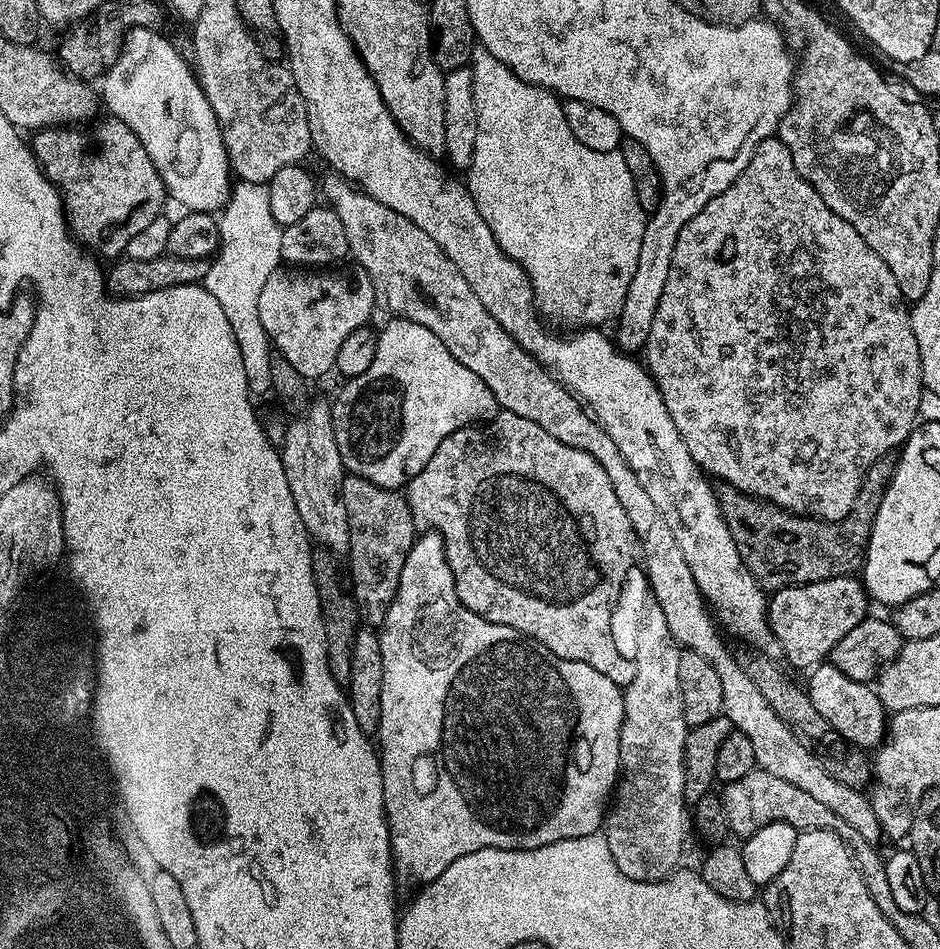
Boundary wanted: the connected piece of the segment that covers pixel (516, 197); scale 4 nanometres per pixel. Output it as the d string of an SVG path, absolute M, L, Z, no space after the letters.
M477 50L472 53L472 81L474 82L474 100L476 102L476 117L478 118L478 134L474 144L472 165L466 170L466 187L478 206L478 214L490 226L498 246L514 262L518 262L526 270L532 283L532 292L536 295L539 311L549 321L557 320L560 324L573 324L573 329L583 330L604 326L607 320L615 321L622 310L622 302L626 302L626 290L630 290L630 282L634 279L634 270L638 270L638 254L642 254L642 234L646 214L642 206L638 206L638 194L634 190L634 178L630 178L630 170L626 166L626 158L617 150L603 152L590 150L590 146L582 146L574 134L570 134L570 126L564 117L564 105L546 88L528 84L518 74L514 74L501 60L487 50Z

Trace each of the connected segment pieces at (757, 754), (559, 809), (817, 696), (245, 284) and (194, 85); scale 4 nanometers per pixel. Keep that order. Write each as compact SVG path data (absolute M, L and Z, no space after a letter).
M335 174L329 177L322 184L323 199L325 196L328 199L325 201L336 211L338 218L342 218L351 259L356 259L353 261L358 267L366 270L376 291L377 305L385 308L389 317L426 326L426 330L430 330L430 334L434 334L438 342L442 342L442 346L446 346L446 350L462 362L462 366L474 370L474 374L486 382L490 394L494 394L497 409L538 422L546 434L554 434L558 442L566 442L566 446L574 446L590 454L590 458L606 470L614 486L614 494L618 494L618 502L622 502L622 510L626 510L626 518L630 518L630 526L634 526L634 534L640 540L642 567L654 590L654 598L658 598L658 606L662 606L662 614L666 614L666 626L670 626L672 639L681 649L692 648L694 654L702 654L702 658L718 670L718 678L722 682L722 714L732 723L735 731L750 738L757 769L777 778L786 778L786 782L798 786L798 790L806 790L806 794L818 798L818 802L834 810L838 818L850 822L862 838L879 841L882 833L871 799L863 791L838 782L824 769L822 762L818 762L818 758L814 758L814 754L810 754L810 750L794 738L790 726L786 726L770 702L766 702L762 690L754 686L741 661L736 661L728 653L720 637L721 629L694 582L694 574L690 574L690 566L686 566L686 558L682 558L682 546L678 546L670 526L666 526L666 518L662 518L658 506L654 506L650 494L646 494L642 482L638 482L638 474L634 474L626 458L622 458L622 450L614 446L614 438L606 434L602 425L592 419L588 409L543 364L518 346L516 339L494 322L486 306L482 306L478 294L470 290L470 282L462 278L462 270L446 258L438 242L434 242L422 226L414 226L410 218L402 218L402 214L398 214L398 210L390 210L390 206L382 206L382 202L370 198L347 180Z
M431 530L417 535L410 554L406 554L406 566L402 566L402 578L398 582L398 594L386 614L378 635L380 638L383 667L382 714L380 715L380 726L378 729L378 735L380 735L378 755L380 758L380 769L382 770L382 786L384 787L384 817L388 819L388 831L390 832L390 842L392 843L392 870L401 885L416 884L415 886L423 886L429 884L431 880L438 878L438 874L442 874L442 870L446 870L446 866L450 866L450 862L454 862L474 850L482 850L483 848L491 848L493 846L498 848L517 848L518 850L541 848L554 842L562 842L570 838L582 838L583 836L590 836L601 831L606 809L610 804L610 797L613 795L616 781L620 775L620 731L624 721L623 691L614 682L610 682L610 678L606 678L606 674L598 674L598 670L594 670L594 666L586 666L586 662L570 662L566 658L558 658L554 654L550 654L550 650L546 650L546 646L542 646L537 640L531 640L529 636L523 636L518 630L514 630L510 626L502 626L501 624L490 622L486 618L474 614L466 606L462 606L462 602L458 598L454 574L450 570L450 562L446 558L444 539L438 533Z
M830 662L817 664L809 676L812 677L806 683L806 691L810 702L814 702L814 710L818 710L834 730L838 730L842 739L865 750L875 749L885 739L886 709L871 683L863 684L854 682L854 678L846 678L846 674Z
M232 236L227 243L220 243L214 259L209 263L208 273L202 286L210 294L214 294L218 306L226 314L226 322L230 322L230 330L234 330L234 338L238 342L238 350L242 350L242 366L246 370L246 386L253 397L271 393L270 362L274 355L271 340L262 326L262 318L258 318L258 297L262 294L262 286L266 286L266 278L274 274L282 262L276 259L276 248L272 248L272 240L268 236Z
M129 28L125 31L117 60L102 76L102 104L112 111L109 113L115 119L130 126L130 130L142 142L146 154L150 154L150 162L154 162L162 178L165 193L171 199L173 196L181 204L181 209L216 214L229 201L234 185L223 134L220 132L214 110L200 88L196 72L176 52L173 41L162 33L163 31L154 28Z

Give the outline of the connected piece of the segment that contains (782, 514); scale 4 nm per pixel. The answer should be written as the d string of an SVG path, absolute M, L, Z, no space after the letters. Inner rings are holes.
M888 452L878 458L870 470L866 470L850 514L835 522L817 520L815 516L798 516L795 512L788 512L777 504L760 500L734 486L717 483L714 491L716 501L720 503L720 513L728 523L742 562L760 583L760 587L765 590L789 588L792 584L822 582L826 578L855 573L861 567L862 557L868 550L874 518L888 489L888 481L896 469L897 459L896 452Z

